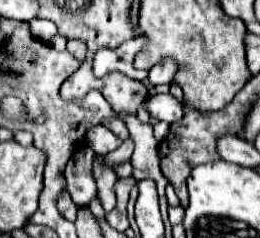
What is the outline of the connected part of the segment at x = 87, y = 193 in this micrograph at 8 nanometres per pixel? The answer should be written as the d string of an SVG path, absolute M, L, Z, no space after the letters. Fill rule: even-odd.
M85 147L83 151L79 151L67 165L65 169L65 177L67 177L67 189L71 199L83 207L89 205L91 199L97 195L97 185L91 173L91 163L93 163L93 151L89 147Z

